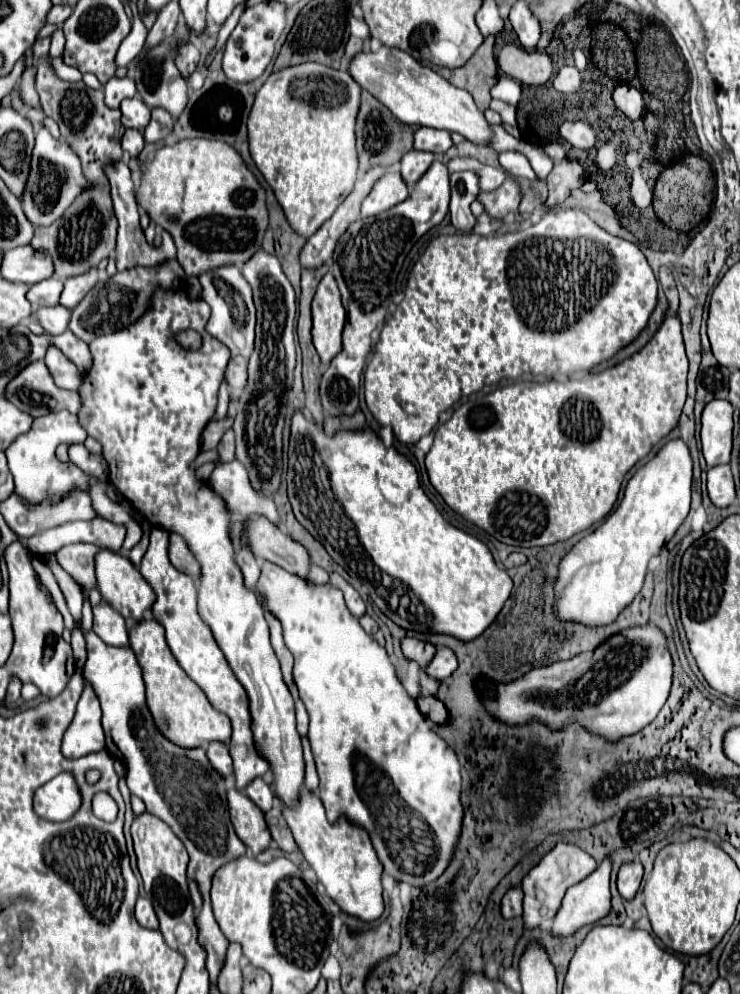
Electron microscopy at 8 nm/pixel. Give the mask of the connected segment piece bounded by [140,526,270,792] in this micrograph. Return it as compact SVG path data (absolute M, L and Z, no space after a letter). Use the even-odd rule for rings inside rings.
M158 526L152 528L150 544L148 544L148 550L146 550L146 554L142 558L142 564L140 564L140 574L144 576L144 580L152 586L152 590L158 596L154 606L152 606L152 614L154 614L156 622L160 622L164 626L166 642L168 642L168 648L172 650L174 658L178 660L182 670L202 688L202 692L206 694L210 704L216 710L224 712L232 720L232 738L228 742L228 750L230 750L230 756L234 760L236 788L242 792L246 788L246 784L250 784L250 780L266 774L270 766L266 764L264 758L260 758L256 754L256 748L254 748L246 690L236 680L234 672L230 670L222 650L218 648L218 644L212 636L210 626L206 622L202 622L200 614L198 614L196 584L190 576L178 572L168 560L168 544L170 544L168 536L170 534L164 528L158 528Z

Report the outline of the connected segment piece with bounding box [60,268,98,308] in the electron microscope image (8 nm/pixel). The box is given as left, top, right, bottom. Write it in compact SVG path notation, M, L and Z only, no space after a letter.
M92 268L90 272L86 272L86 276L68 278L64 282L64 290L62 290L62 296L60 296L60 304L64 308L76 308L78 302L94 288L96 282L98 282L96 268Z

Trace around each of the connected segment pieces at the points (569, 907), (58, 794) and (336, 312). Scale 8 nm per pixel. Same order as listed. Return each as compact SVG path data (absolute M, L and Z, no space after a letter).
M606 858L588 878L584 878L578 884L574 884L566 892L566 896L562 900L562 906L560 906L556 918L554 918L552 926L550 926L550 934L552 936L568 938L568 936L576 934L582 926L594 924L594 922L606 918L610 914L610 910L612 910L612 904L610 904L612 902L612 896L610 896L610 872L612 872L612 860Z
M58 774L48 784L36 790L34 810L40 818L64 822L74 816L80 806L80 792L70 774Z
M330 272L318 284L316 296L312 300L312 318L314 348L318 350L322 364L328 364L342 350L342 328L346 322L340 292Z

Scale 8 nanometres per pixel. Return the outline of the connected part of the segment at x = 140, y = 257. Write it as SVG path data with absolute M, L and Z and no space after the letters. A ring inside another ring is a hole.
M118 162L118 164L106 164L106 178L110 182L110 196L112 196L112 206L114 206L114 214L118 220L118 246L116 246L116 266L118 270L130 270L136 266L154 266L154 264L162 264L162 260L172 260L176 258L176 247L172 236L168 232L162 234L162 244L155 247L146 242L144 232L138 224L138 204L134 200L134 182L130 178L130 168L126 162Z

